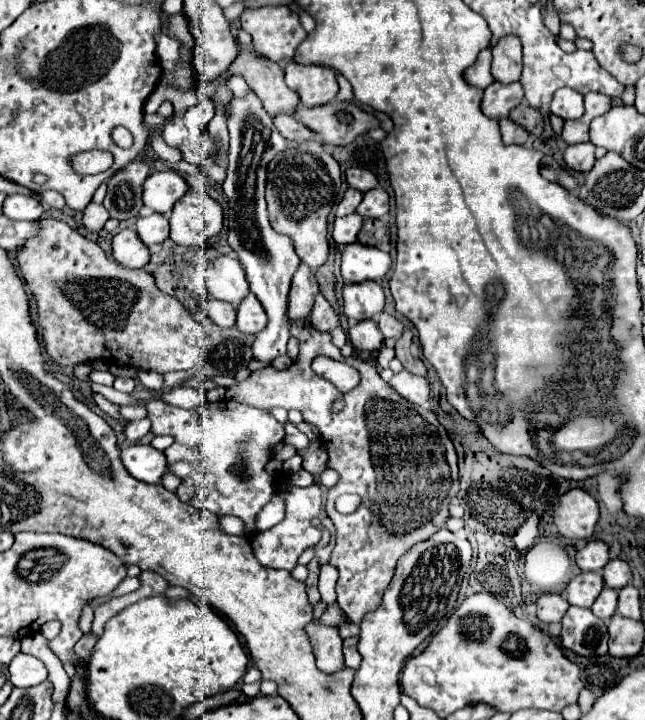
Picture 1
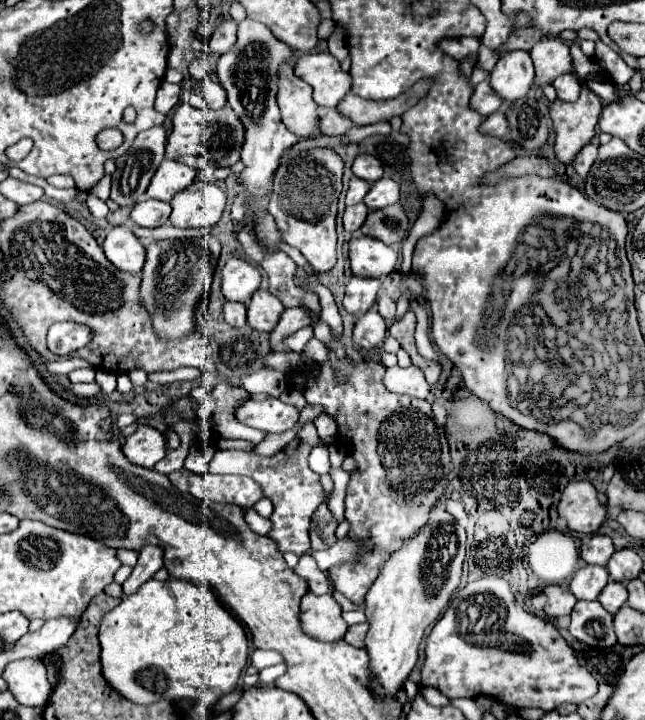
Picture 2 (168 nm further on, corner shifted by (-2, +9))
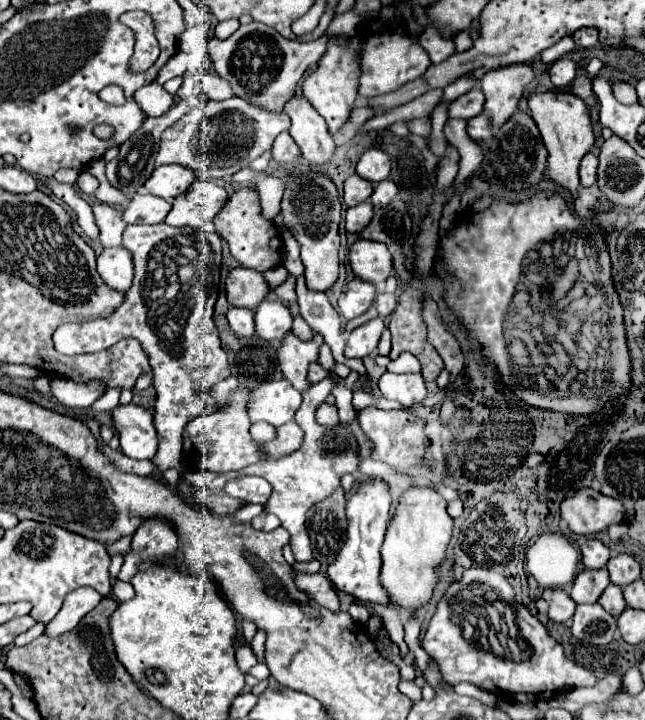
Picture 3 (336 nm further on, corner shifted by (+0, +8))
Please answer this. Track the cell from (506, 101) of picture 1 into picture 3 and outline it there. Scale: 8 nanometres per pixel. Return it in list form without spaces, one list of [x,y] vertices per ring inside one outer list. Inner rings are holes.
[[[472,88],[470,92],[462,94],[448,108],[450,118],[462,118],[462,120],[470,120],[482,112],[484,112],[484,94],[480,88]]]

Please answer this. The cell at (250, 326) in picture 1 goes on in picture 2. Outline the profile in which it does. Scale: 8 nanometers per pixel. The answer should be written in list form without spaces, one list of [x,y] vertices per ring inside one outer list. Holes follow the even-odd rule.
[[[260,289],[248,303],[248,325],[256,331],[272,331],[280,321],[284,305],[272,293]]]

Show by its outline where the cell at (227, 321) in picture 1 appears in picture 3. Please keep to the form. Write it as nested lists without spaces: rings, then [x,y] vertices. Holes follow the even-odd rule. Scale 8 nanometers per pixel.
[[[230,308],[226,314],[230,328],[238,336],[252,336],[254,334],[254,312],[248,308]]]

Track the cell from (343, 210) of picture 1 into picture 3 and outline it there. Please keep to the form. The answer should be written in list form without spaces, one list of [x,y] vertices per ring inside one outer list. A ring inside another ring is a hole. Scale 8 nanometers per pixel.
[[[352,174],[344,182],[344,202],[348,206],[356,206],[356,204],[368,200],[370,194],[372,194],[372,182],[360,178],[358,174]]]

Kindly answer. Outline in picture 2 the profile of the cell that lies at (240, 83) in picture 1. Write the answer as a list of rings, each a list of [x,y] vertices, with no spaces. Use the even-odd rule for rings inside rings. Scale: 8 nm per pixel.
[[[234,19],[230,21],[224,21],[212,35],[210,39],[210,47],[214,53],[224,53],[228,51],[228,47],[232,47],[232,43],[236,43],[236,29],[238,29],[238,23]]]

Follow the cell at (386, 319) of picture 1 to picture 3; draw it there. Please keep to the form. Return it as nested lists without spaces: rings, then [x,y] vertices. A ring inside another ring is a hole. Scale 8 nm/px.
[[[378,294],[378,300],[376,300],[378,316],[380,316],[382,320],[386,320],[386,318],[388,318],[388,316],[394,312],[396,304],[398,304],[396,294]]]

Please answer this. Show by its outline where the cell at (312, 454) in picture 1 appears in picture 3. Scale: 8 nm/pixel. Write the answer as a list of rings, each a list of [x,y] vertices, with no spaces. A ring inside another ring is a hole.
[[[338,488],[338,492],[330,494],[326,500],[314,504],[314,508],[310,508],[308,518],[306,518],[306,530],[308,528],[322,528],[318,530],[320,538],[310,538],[310,546],[312,546],[312,556],[326,568],[338,548],[344,544],[346,536],[344,530],[348,520],[346,520],[346,500],[344,500],[344,488]]]

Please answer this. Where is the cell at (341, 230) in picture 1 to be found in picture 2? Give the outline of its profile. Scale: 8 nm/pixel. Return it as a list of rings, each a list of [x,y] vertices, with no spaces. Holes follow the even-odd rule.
[[[364,203],[346,207],[344,217],[342,217],[342,221],[344,221],[344,229],[350,231],[350,233],[356,233],[356,231],[362,227],[362,223],[366,221],[366,215],[368,215],[368,207],[366,207]]]

